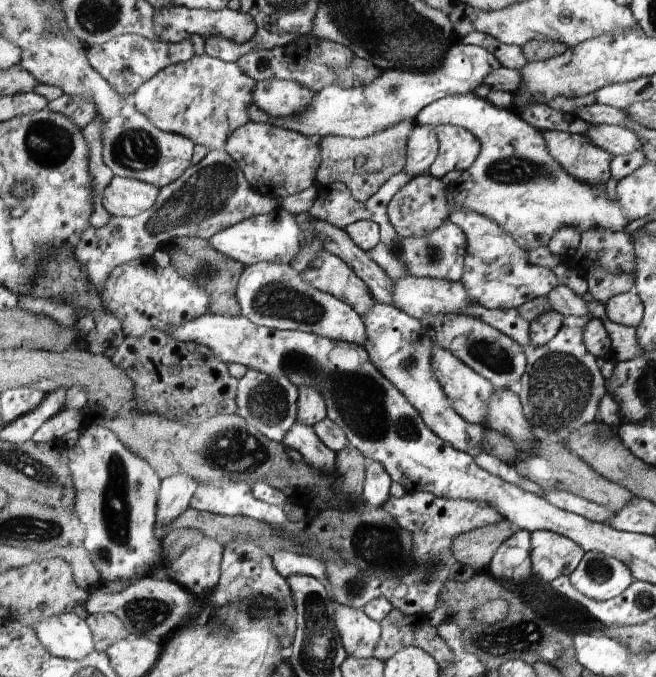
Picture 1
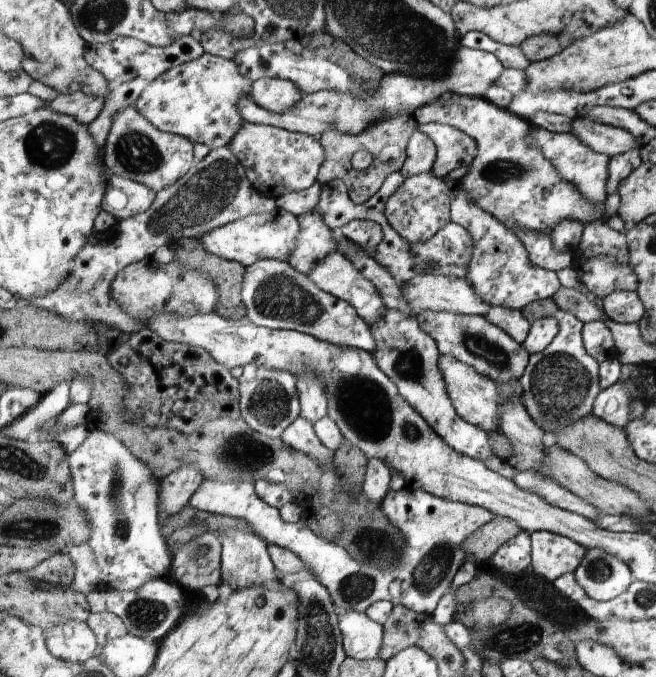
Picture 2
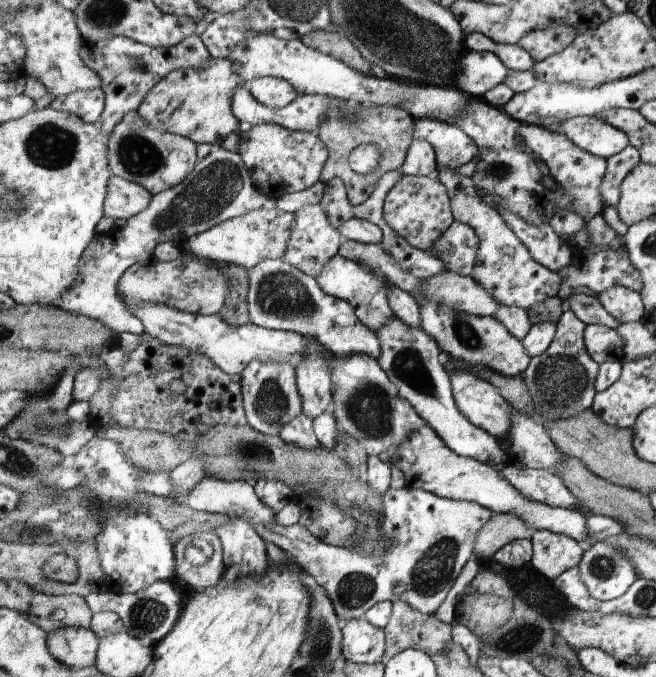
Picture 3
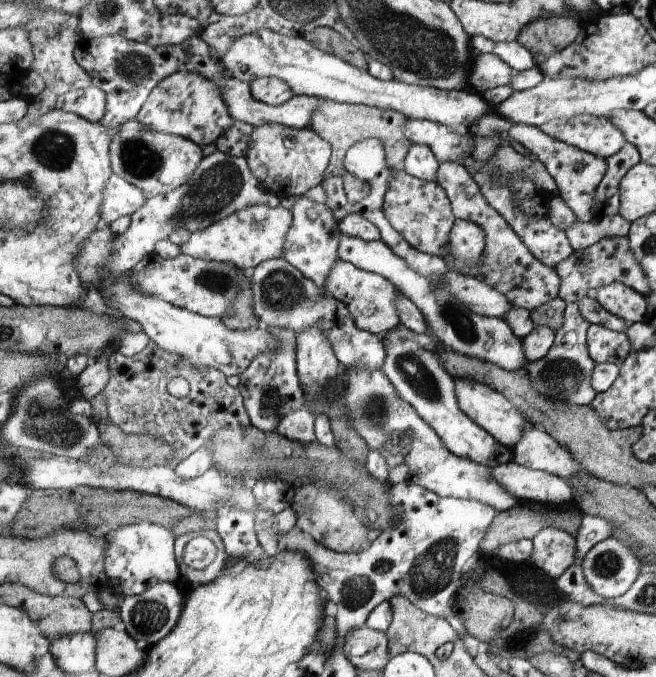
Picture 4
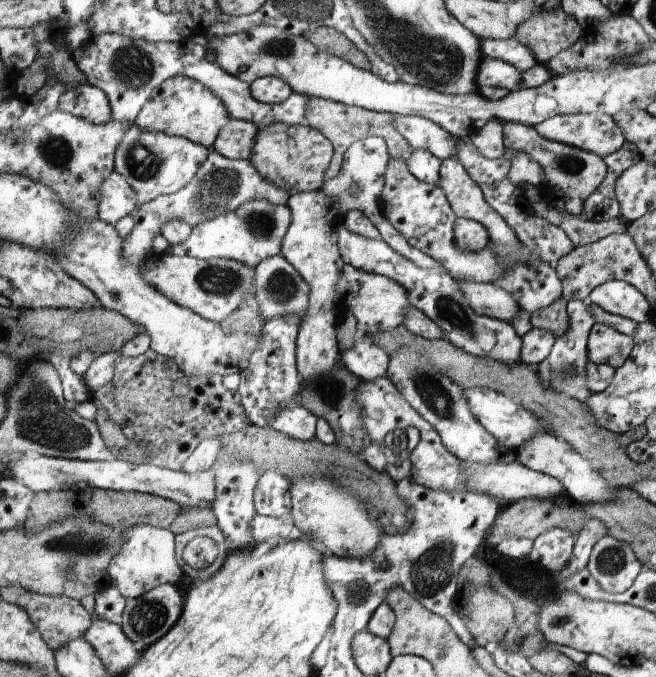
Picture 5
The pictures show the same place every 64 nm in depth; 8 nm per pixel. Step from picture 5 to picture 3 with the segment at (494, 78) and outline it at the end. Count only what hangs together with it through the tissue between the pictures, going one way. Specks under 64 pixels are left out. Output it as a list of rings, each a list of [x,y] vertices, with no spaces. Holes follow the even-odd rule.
[[[469,49],[461,66],[453,87],[478,99],[482,99],[494,86],[505,82],[510,71],[496,54]]]

